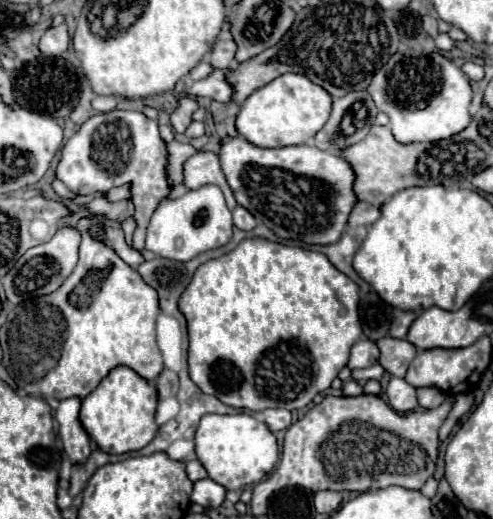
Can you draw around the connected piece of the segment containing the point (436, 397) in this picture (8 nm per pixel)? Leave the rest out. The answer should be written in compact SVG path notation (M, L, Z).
M418 388L417 397L419 405L424 409L439 406L446 398L444 392L436 388Z

